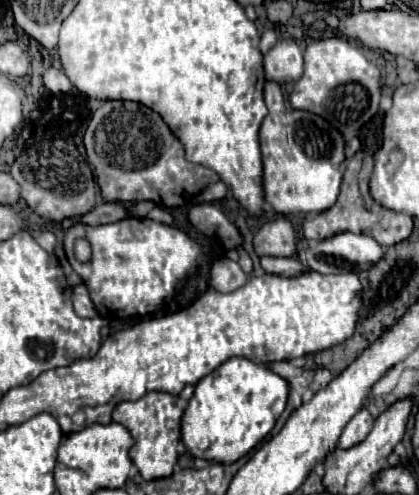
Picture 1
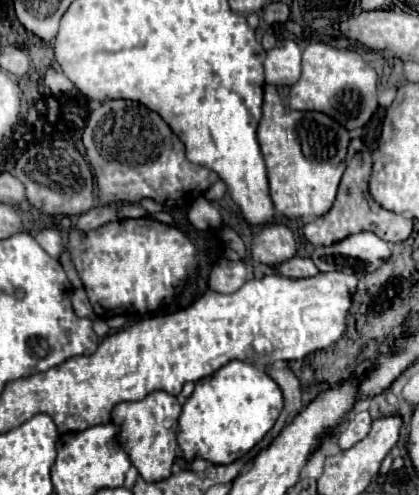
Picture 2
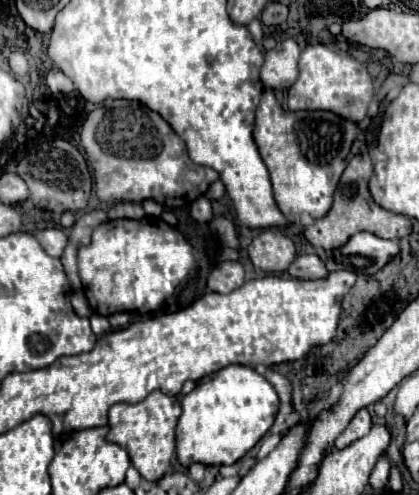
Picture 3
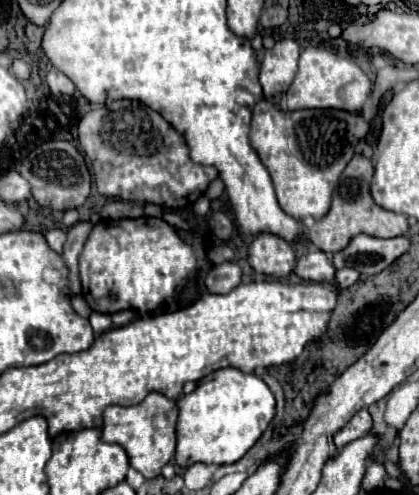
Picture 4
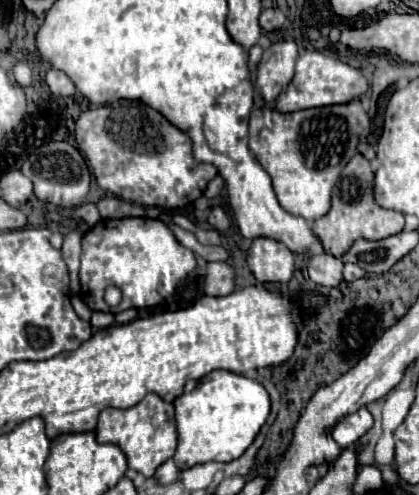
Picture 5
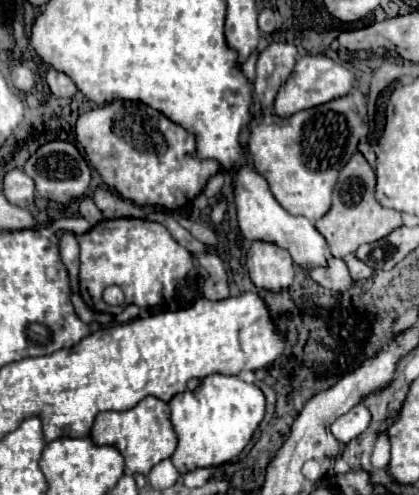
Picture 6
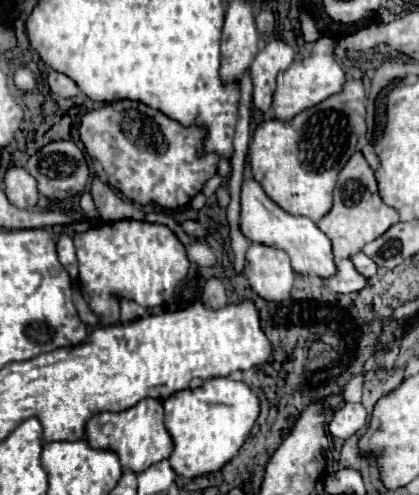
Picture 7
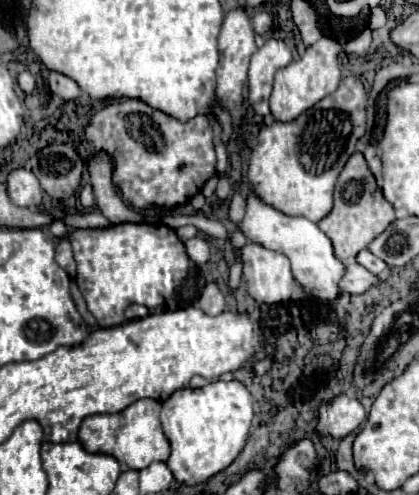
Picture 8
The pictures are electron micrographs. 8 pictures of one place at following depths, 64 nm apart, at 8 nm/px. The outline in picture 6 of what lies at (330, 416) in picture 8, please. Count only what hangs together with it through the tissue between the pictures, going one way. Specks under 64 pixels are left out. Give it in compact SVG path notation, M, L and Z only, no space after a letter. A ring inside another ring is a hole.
M358 404L356 408L352 408L348 414L340 416L334 424L332 424L332 434L338 442L348 444L350 440L358 438L368 426L370 426L370 412L364 404Z

